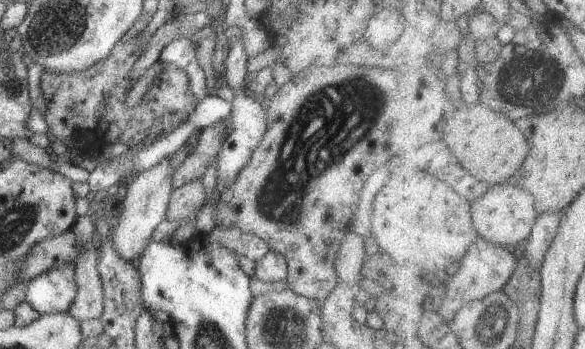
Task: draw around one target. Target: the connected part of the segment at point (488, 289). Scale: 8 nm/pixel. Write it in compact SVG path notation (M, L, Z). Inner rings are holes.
M480 236L477 243L470 249L470 253L460 262L461 271L449 280L449 294L443 301L443 311L439 315L451 324L457 312L467 303L485 299L497 291L506 290L511 277L515 275L515 271L519 267L520 259L521 251L505 245L495 245Z

